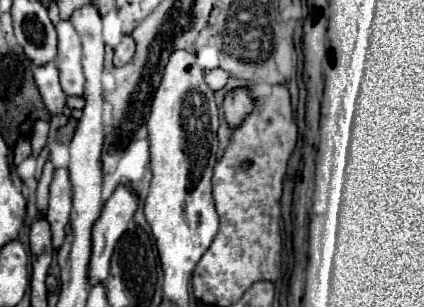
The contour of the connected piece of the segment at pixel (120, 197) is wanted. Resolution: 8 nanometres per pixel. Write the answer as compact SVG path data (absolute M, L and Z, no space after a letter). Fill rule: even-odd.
M117 186L105 202L99 220L93 226L93 256L89 262L89 284L103 282L109 274L109 260L121 234L127 230L139 204L139 194L131 186Z

